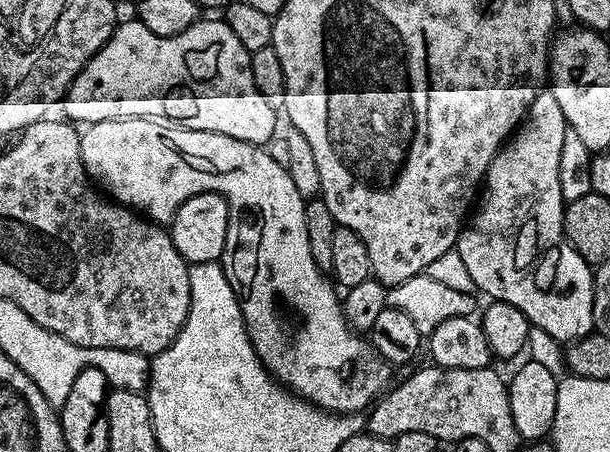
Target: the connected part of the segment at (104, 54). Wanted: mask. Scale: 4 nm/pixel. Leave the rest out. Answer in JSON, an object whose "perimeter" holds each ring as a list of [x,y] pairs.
{"perimeter":[[[137,19],[130,21],[123,20],[118,28],[114,30],[110,37],[110,42],[104,47],[100,47],[100,51],[96,51],[96,55],[92,55],[92,59],[80,71],[80,75],[70,84],[70,89],[66,92],[66,96],[60,102],[60,109],[63,109],[65,116],[71,122],[79,123],[89,127],[100,123],[101,121],[111,121],[112,119],[128,119],[129,117],[152,117],[167,123],[173,123],[175,126],[184,129],[195,129],[196,131],[212,131],[213,133],[223,133],[232,139],[240,139],[247,141],[253,145],[265,146],[267,142],[275,136],[274,128],[278,125],[278,117],[276,107],[268,99],[264,99],[264,95],[260,95],[260,91],[256,91],[256,83],[252,79],[252,71],[250,70],[250,52],[244,47],[244,43],[240,43],[240,39],[236,39],[236,35],[232,35],[232,27],[226,25],[225,20],[206,21],[199,19],[192,27],[188,27],[188,31],[180,31],[180,35],[172,35],[171,37],[161,37],[160,35],[152,35],[152,31],[148,31],[148,27],[144,27],[144,23],[140,23]]]}

